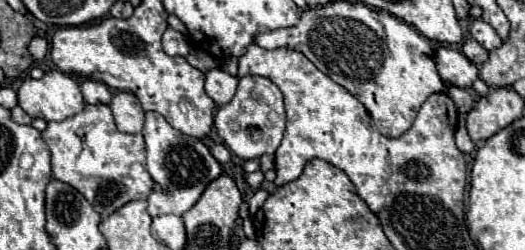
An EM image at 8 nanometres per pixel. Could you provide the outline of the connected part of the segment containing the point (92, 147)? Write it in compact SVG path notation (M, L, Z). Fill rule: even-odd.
M86 105L74 117L60 123L50 121L42 137L52 153L52 177L78 189L102 217L112 215L130 201L148 199L152 191L162 189L144 167L146 149L142 133L120 133L108 105ZM74 133L80 137L80 145L76 145Z

